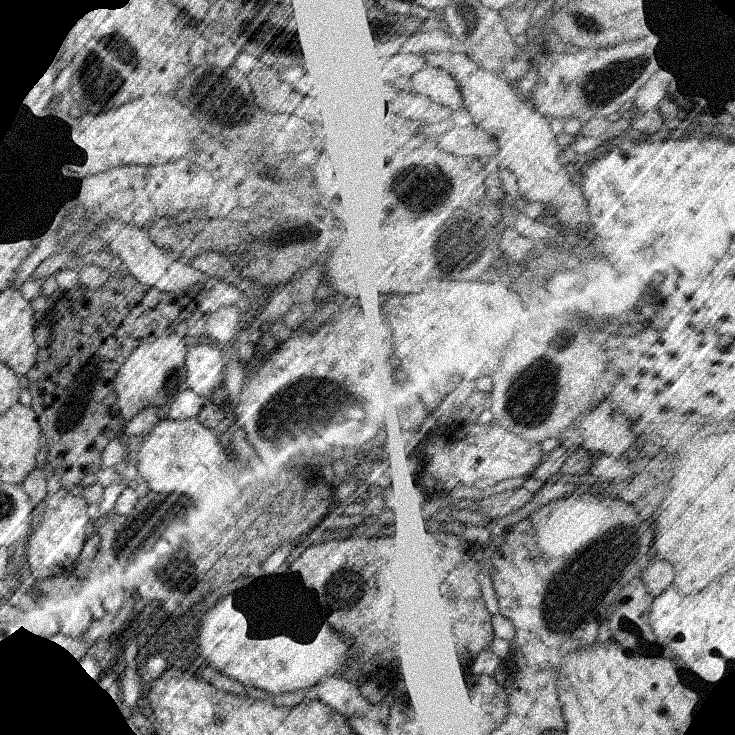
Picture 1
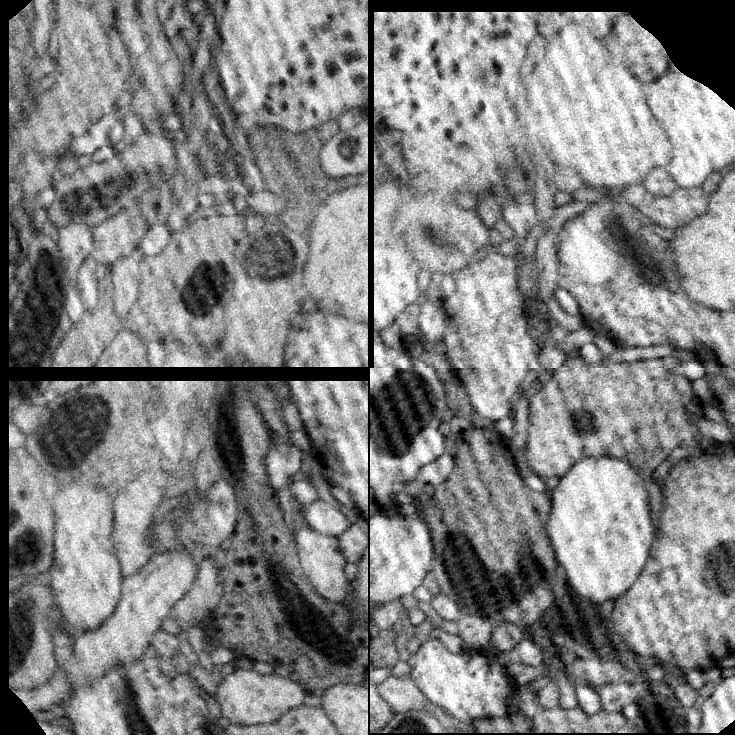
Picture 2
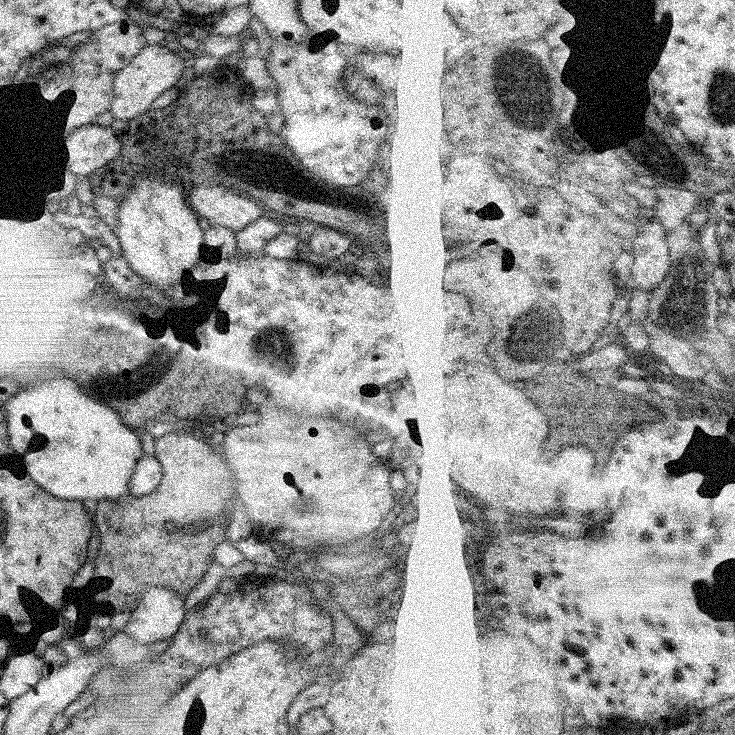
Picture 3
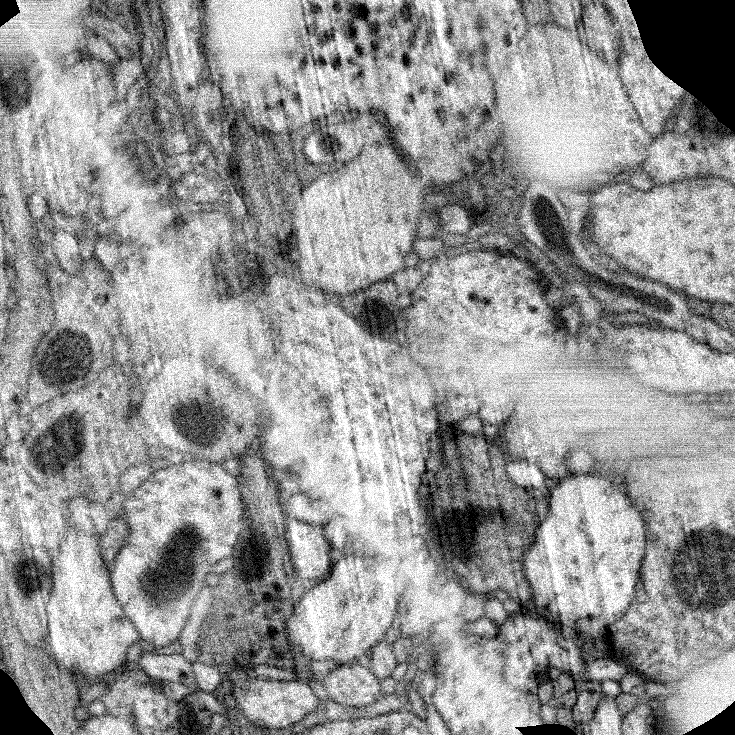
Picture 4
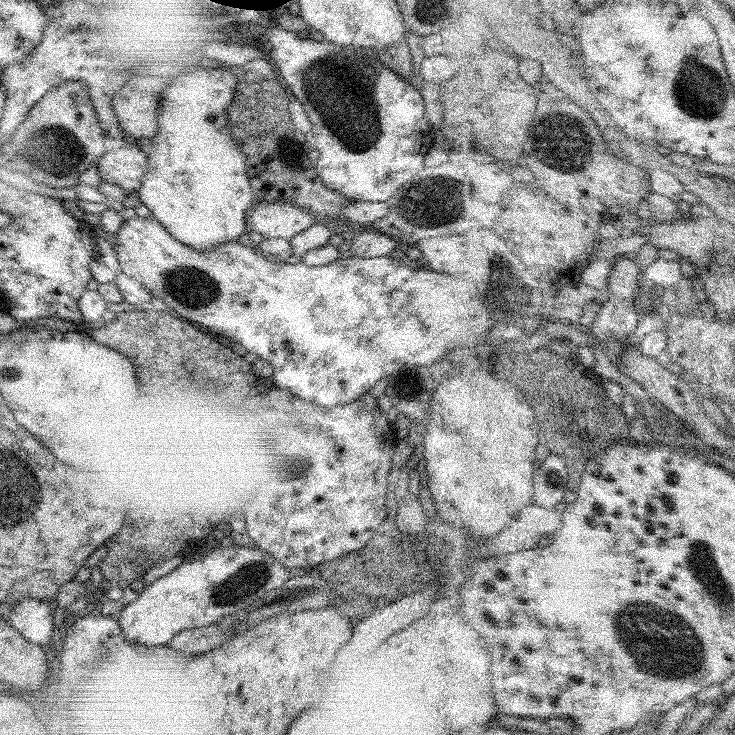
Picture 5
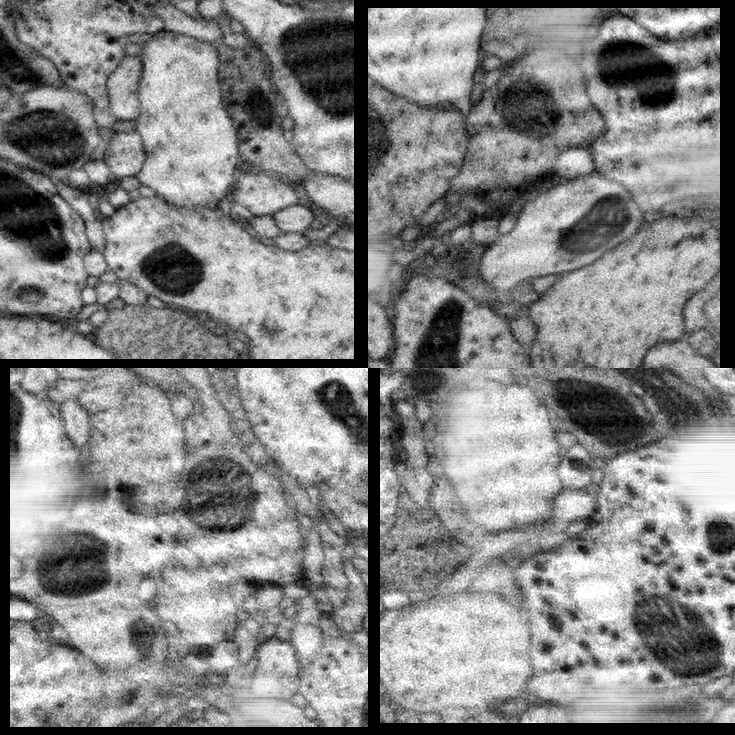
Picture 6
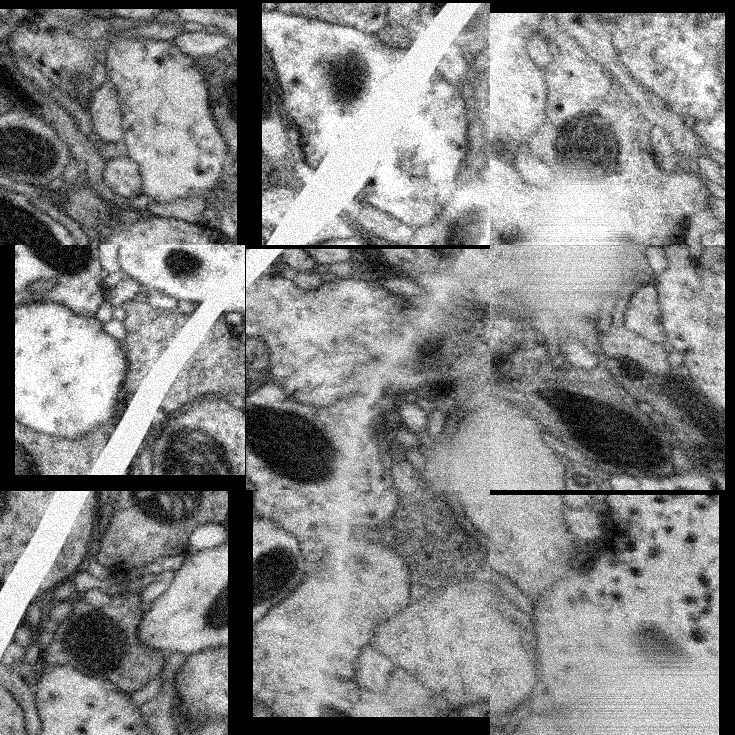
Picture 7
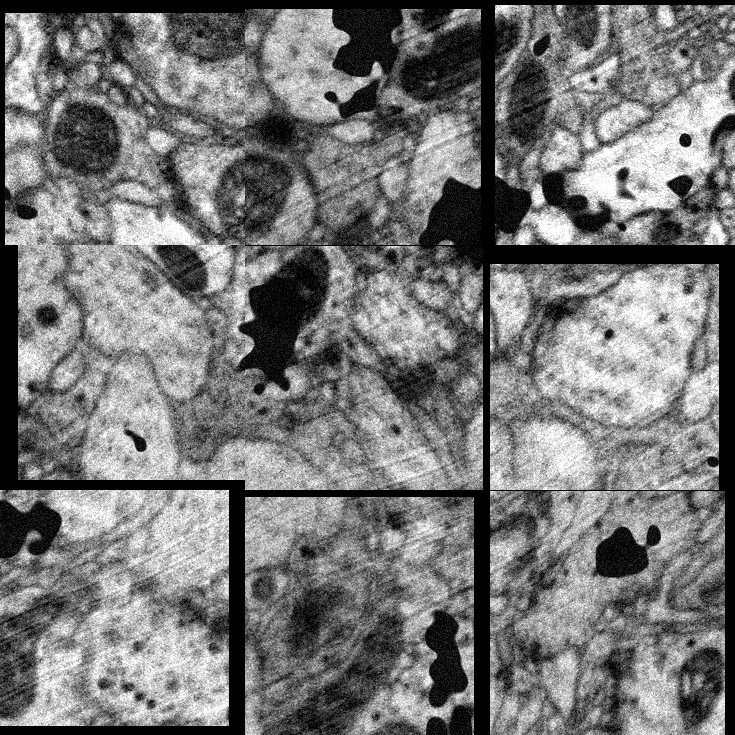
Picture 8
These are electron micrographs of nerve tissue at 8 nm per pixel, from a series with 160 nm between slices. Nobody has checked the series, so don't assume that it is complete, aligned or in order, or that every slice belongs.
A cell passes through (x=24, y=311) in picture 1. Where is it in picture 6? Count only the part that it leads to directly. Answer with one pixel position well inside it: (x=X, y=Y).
(x=123, y=86)

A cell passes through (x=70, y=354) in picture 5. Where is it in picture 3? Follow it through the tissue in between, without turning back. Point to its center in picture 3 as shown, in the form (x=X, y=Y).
(x=74, y=448)

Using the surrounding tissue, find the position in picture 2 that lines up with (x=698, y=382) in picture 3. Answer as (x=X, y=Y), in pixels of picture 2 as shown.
(x=202, y=113)

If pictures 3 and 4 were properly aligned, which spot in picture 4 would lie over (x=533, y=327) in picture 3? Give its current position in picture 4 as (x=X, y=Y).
(x=239, y=266)

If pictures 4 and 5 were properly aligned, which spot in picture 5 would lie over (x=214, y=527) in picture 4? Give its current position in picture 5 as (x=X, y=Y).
(x=351, y=162)

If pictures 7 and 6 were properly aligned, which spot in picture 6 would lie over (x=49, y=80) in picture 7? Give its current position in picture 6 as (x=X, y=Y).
(x=62, y=62)

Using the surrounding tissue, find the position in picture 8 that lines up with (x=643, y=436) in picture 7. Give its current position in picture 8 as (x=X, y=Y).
(x=318, y=640)

